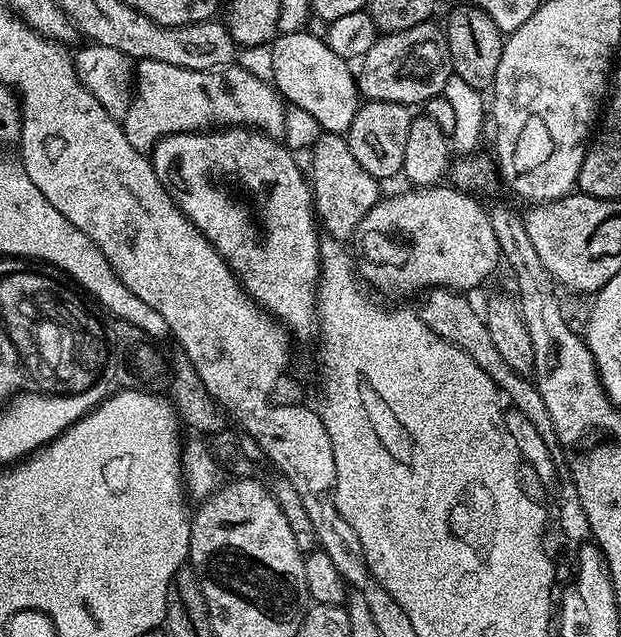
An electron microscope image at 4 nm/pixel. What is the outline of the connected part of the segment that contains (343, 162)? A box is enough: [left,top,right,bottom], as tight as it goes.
[308,133,380,240]

